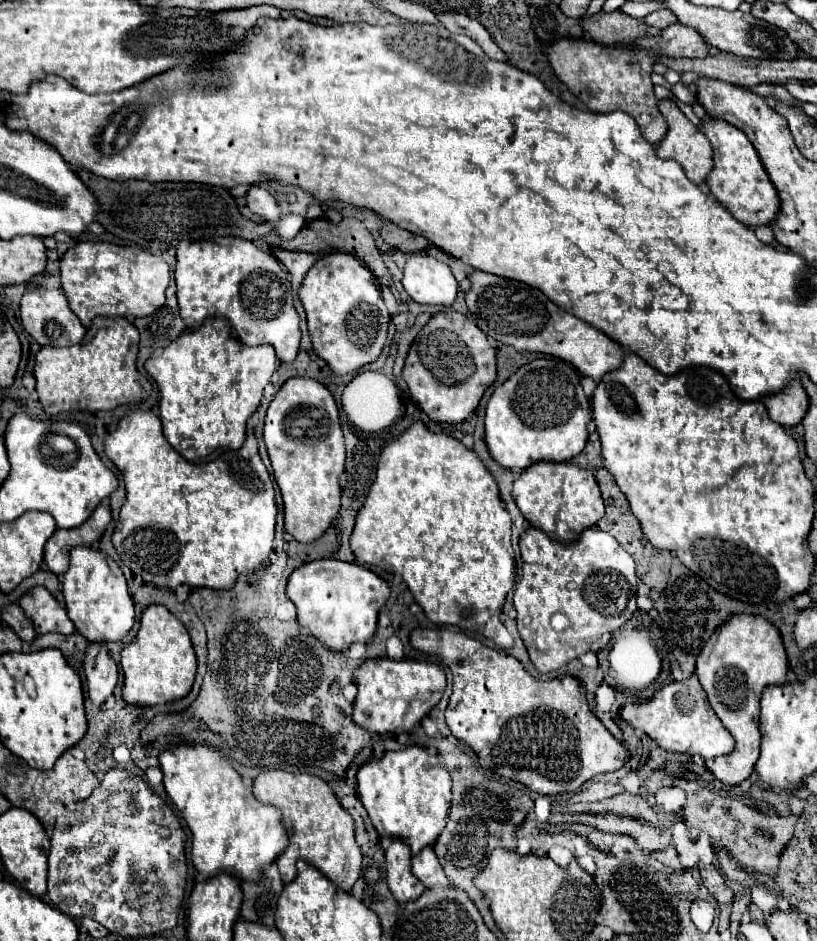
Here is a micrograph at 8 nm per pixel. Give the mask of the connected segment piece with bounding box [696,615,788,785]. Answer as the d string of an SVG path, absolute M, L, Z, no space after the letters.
M738 615L726 621L726 625L722 625L722 629L718 629L710 641L706 641L702 653L698 655L696 675L708 695L714 713L736 739L734 751L716 757L710 765L712 775L724 785L738 785L752 775L754 763L760 755L760 695L770 685L784 685L786 673L788 661L780 633L762 617Z

